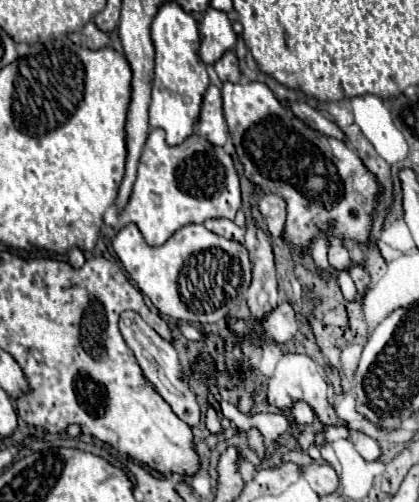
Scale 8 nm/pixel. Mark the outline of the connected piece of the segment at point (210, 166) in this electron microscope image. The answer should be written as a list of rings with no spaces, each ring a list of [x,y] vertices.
[[[153,129],[145,143],[137,181],[133,185],[131,197],[123,207],[115,231],[129,223],[135,223],[147,245],[163,245],[177,229],[203,223],[211,217],[233,219],[241,207],[239,175],[231,155],[199,135],[189,137],[189,141],[169,147],[165,143],[165,131]]]

